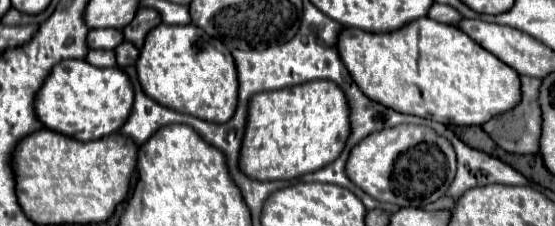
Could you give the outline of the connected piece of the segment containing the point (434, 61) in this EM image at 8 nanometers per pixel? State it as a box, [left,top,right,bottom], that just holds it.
[337,17,521,125]

